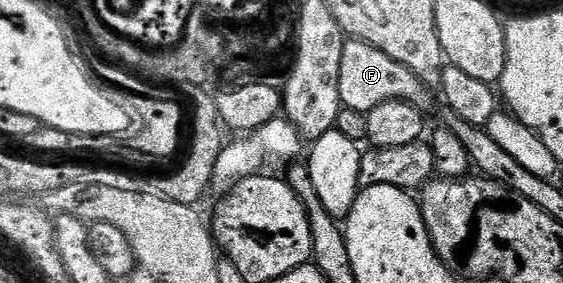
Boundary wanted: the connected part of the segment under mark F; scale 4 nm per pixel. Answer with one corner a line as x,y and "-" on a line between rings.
353,38
346,40
344,54
340,58
340,98
342,107
351,108
360,113
368,113
376,106
393,100
407,100
417,108
429,109
431,89
408,70
408,66
400,66
396,58
388,58
384,50
376,50
376,46
366,44
363,40

